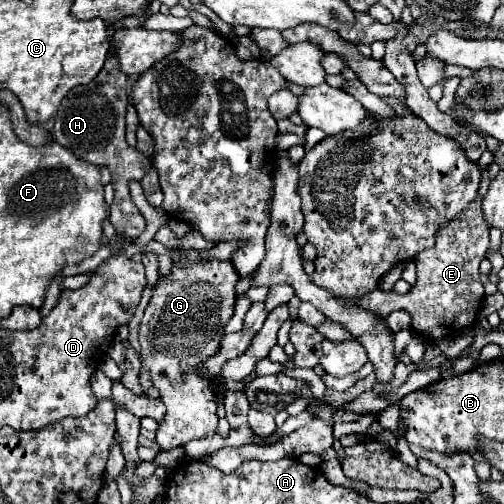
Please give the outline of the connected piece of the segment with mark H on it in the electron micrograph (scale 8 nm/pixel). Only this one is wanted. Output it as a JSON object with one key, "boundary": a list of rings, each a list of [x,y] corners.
{"boundary":[[[113,47],[109,59],[105,61],[101,73],[89,83],[75,87],[59,105],[55,115],[53,137],[59,145],[73,151],[85,163],[107,167],[111,171],[111,185],[115,189],[115,199],[111,203],[109,219],[117,233],[123,233],[131,239],[137,239],[145,229],[145,219],[139,213],[137,205],[129,195],[129,181],[143,179],[143,175],[151,169],[151,159],[147,159],[137,149],[129,147],[125,141],[125,111],[127,111],[127,77],[119,71],[119,63],[113,57]]]}

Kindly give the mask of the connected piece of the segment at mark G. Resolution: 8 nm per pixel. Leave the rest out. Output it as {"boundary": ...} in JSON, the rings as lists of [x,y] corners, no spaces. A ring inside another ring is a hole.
{"boundary":[[[163,225],[153,239],[173,251],[173,265],[171,273],[163,275],[153,289],[153,297],[141,321],[139,343],[143,363],[149,367],[153,385],[159,389],[161,401],[167,407],[155,439],[165,451],[171,451],[189,443],[191,439],[205,439],[215,435],[217,383],[205,377],[201,369],[209,357],[219,353],[221,339],[225,337],[223,329],[233,317],[237,299],[235,285],[239,281],[239,273],[231,261],[219,259],[205,259],[189,267],[181,267],[181,241],[171,233],[167,225]]]}

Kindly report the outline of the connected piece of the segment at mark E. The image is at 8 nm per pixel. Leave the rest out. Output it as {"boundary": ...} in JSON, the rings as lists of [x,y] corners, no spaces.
{"boundary":[[[487,168],[481,174],[477,199],[467,207],[467,211],[463,211],[463,215],[459,215],[459,219],[453,219],[447,227],[439,229],[435,247],[431,247],[427,251],[421,251],[415,257],[417,285],[407,295],[397,295],[393,291],[383,291],[383,289],[377,287],[375,291],[371,291],[365,297],[357,299],[357,305],[371,311],[371,313],[381,315],[381,317],[387,317],[395,309],[405,309],[413,317],[413,331],[417,331],[421,335],[427,335],[433,341],[443,339],[443,337],[449,339],[451,335],[459,335],[459,331],[463,331],[465,327],[473,327],[475,321],[477,321],[477,315],[479,315],[479,307],[481,307],[485,296],[483,283],[479,279],[479,263],[485,259],[485,253],[489,249],[489,227],[487,227],[487,221],[485,221],[485,215],[483,215],[483,209],[481,209],[481,201],[483,201],[487,189],[489,189],[489,184],[490,178]]]}

